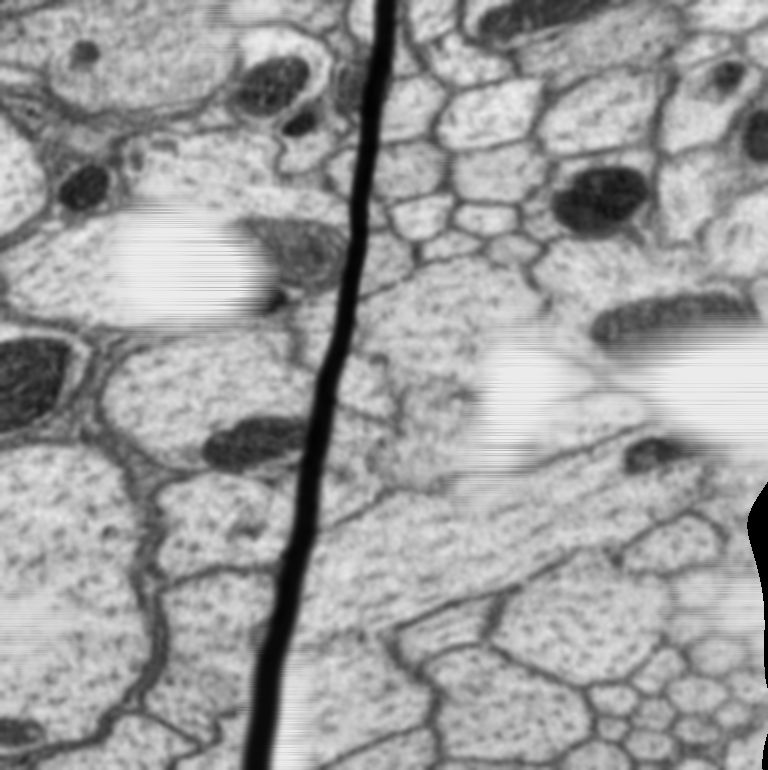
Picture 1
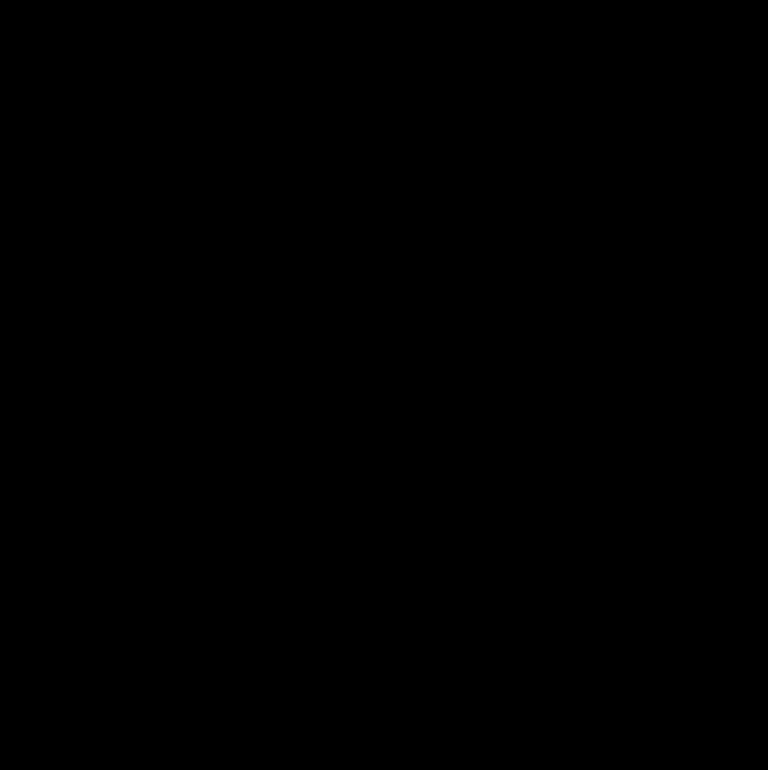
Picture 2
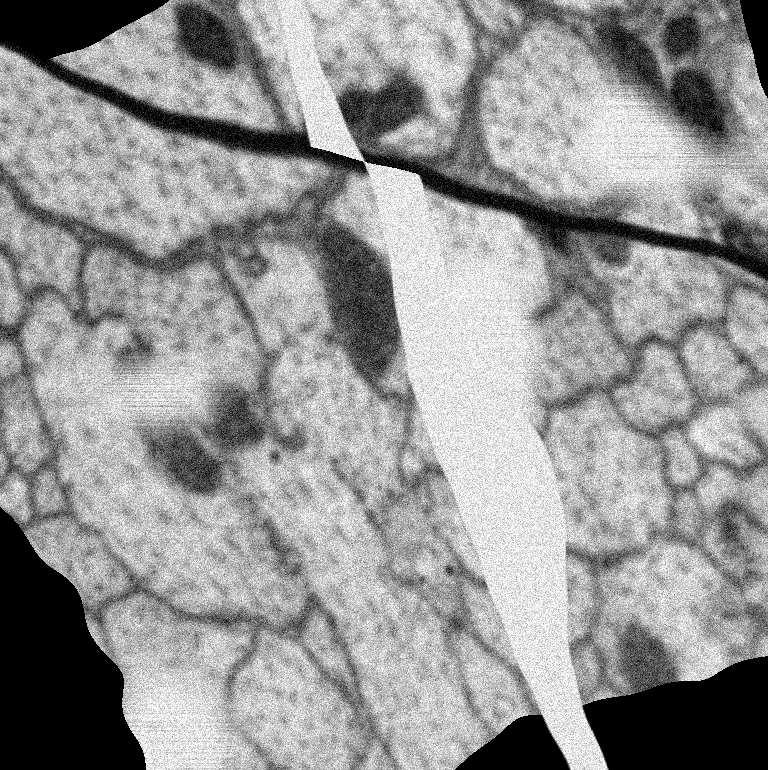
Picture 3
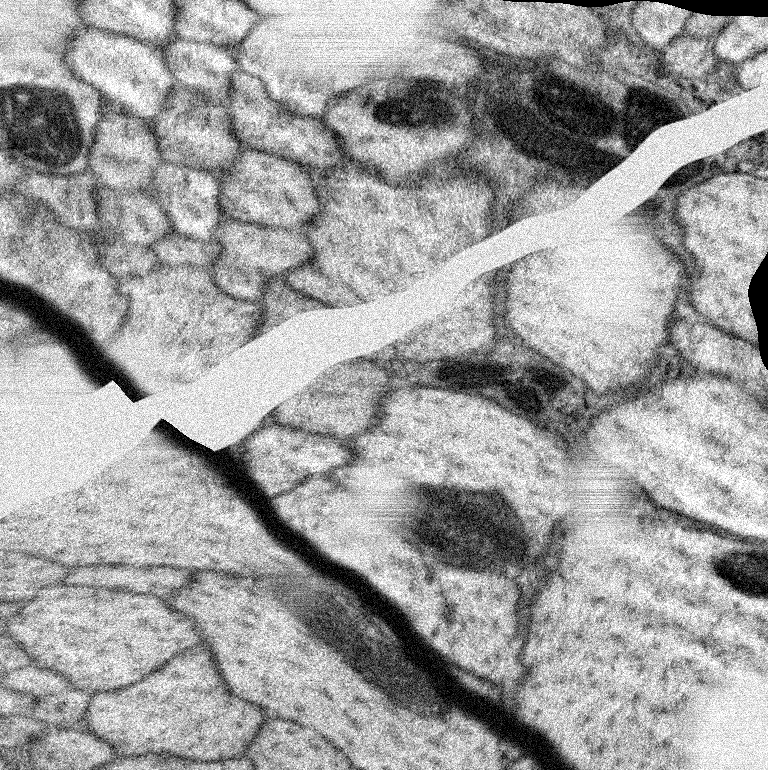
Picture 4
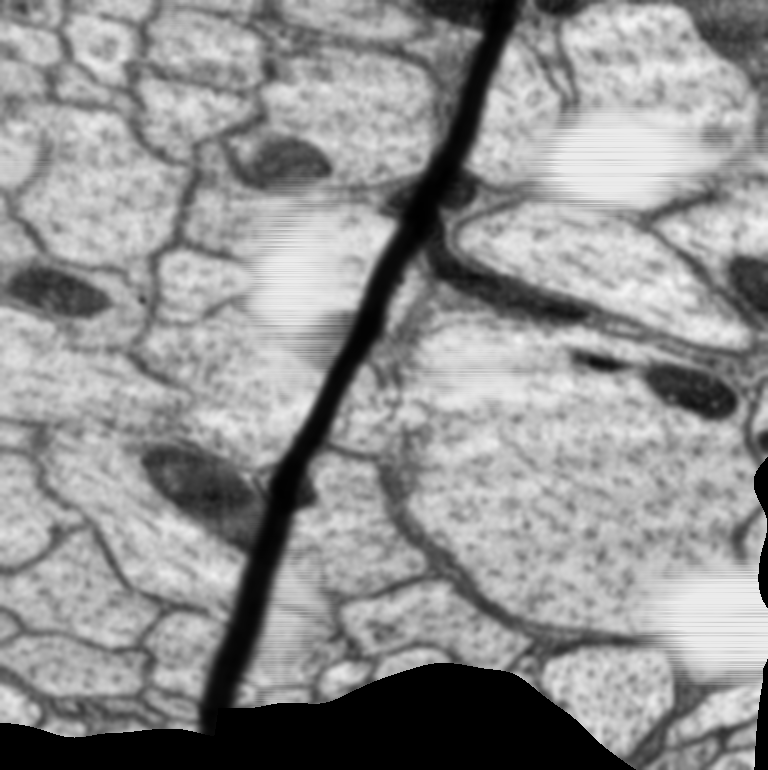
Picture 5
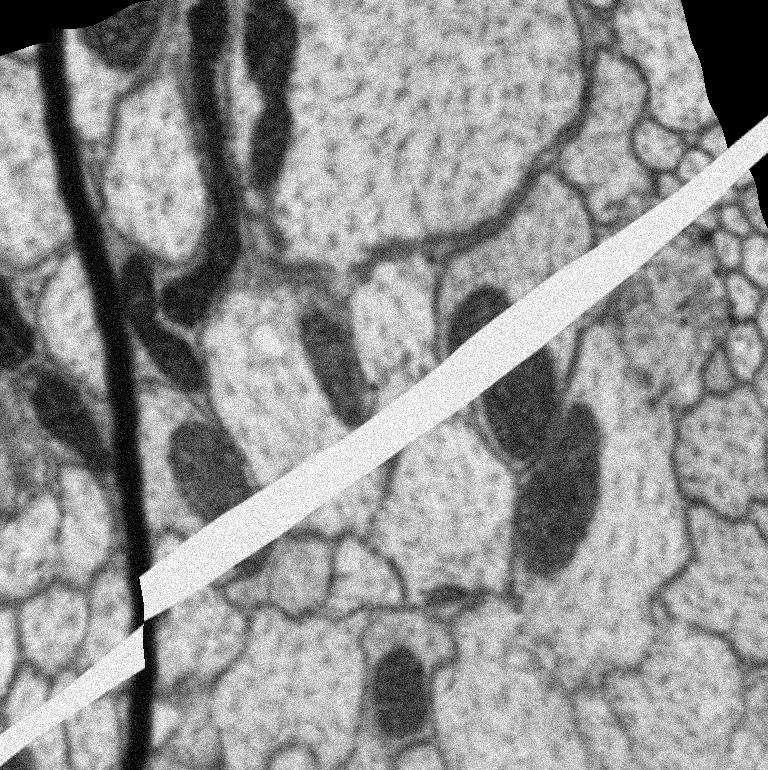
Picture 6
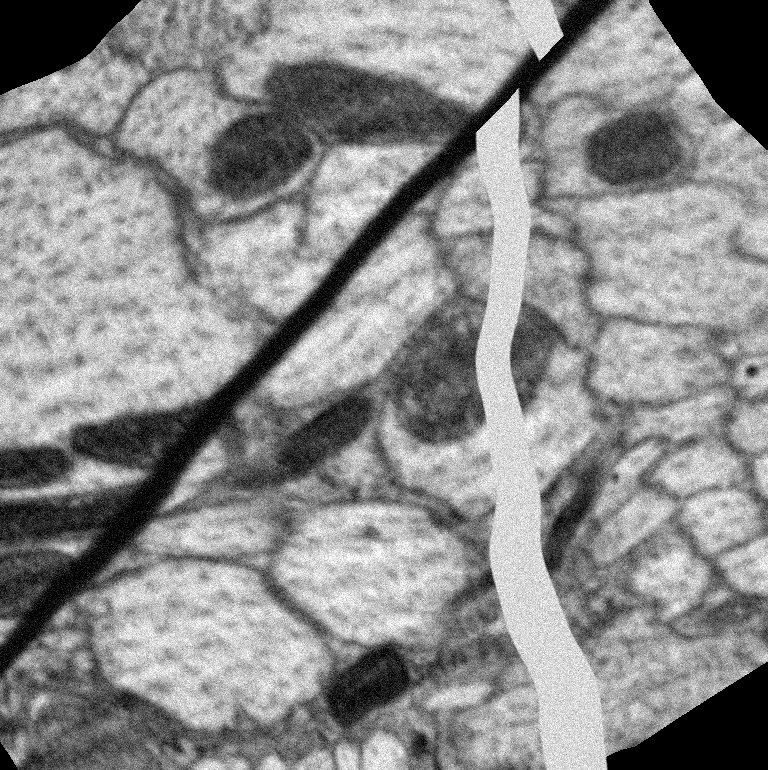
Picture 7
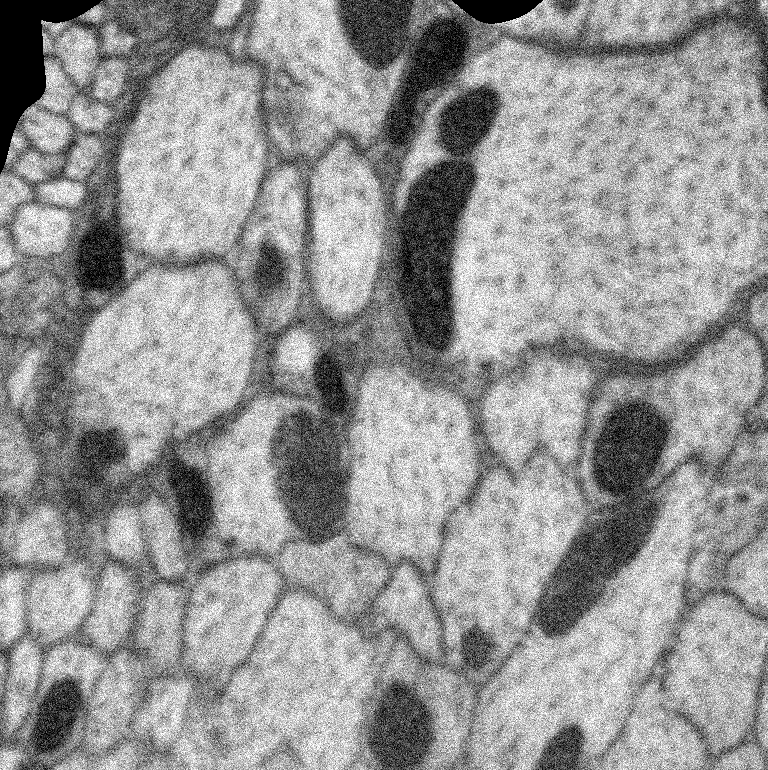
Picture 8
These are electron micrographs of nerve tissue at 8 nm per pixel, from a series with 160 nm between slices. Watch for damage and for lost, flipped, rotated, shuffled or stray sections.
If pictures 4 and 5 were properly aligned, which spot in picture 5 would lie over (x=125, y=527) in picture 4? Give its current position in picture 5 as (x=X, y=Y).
(x=21, y=387)

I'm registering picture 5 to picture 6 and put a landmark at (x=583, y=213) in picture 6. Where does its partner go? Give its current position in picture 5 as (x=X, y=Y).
(x=330, y=592)

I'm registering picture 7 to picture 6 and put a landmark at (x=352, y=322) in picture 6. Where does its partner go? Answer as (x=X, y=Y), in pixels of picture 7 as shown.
(x=252, y=324)

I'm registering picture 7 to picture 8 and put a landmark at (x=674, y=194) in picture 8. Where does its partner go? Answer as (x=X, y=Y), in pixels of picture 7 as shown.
(x=32, y=251)

